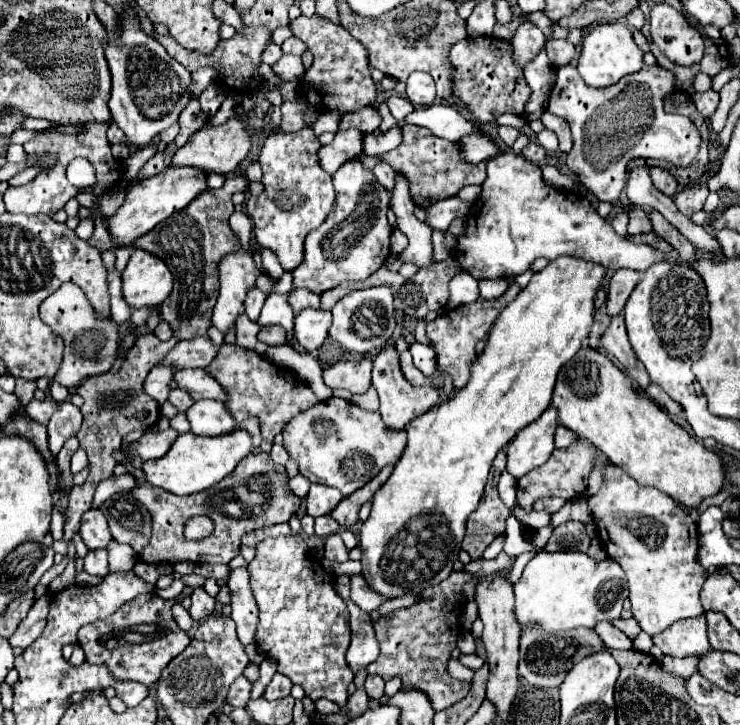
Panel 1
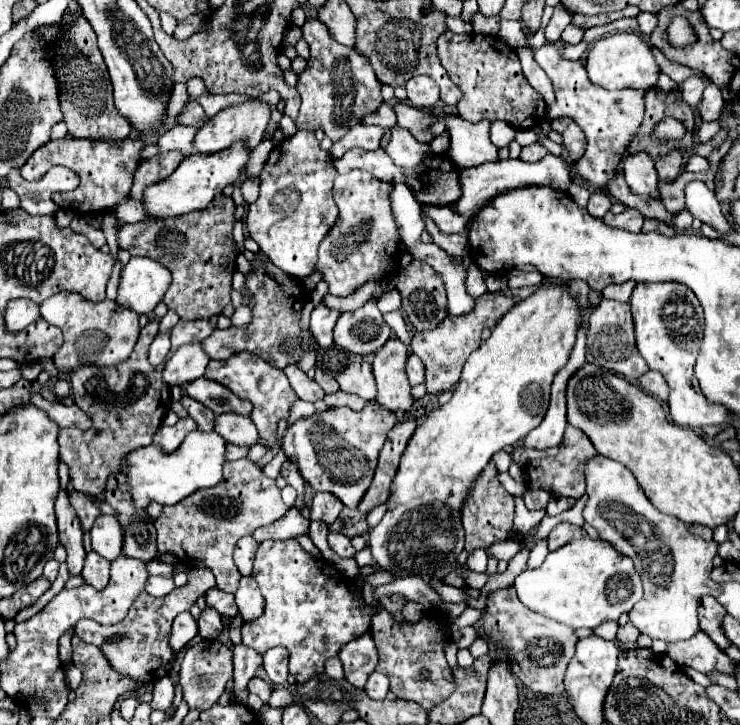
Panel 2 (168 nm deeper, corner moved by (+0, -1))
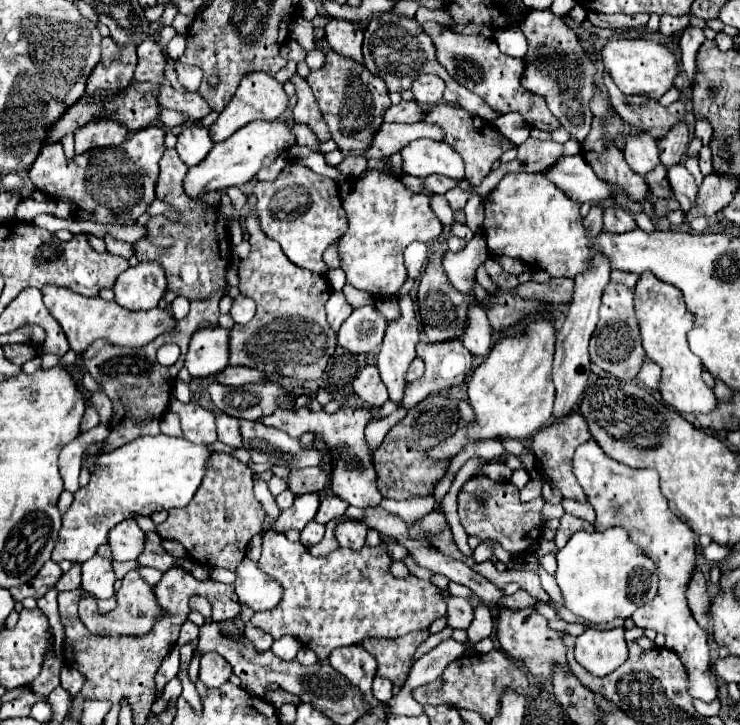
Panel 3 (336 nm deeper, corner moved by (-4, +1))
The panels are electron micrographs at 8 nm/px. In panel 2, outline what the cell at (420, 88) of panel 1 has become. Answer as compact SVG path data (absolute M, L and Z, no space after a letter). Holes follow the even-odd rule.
M412 76L406 84L408 102L416 108L432 108L438 104L438 84L430 76Z

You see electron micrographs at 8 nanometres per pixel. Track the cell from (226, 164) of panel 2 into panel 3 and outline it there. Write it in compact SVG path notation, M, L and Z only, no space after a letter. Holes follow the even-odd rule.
M280 120L250 122L248 126L242 126L236 134L232 134L228 140L214 144L210 154L198 166L188 170L184 180L186 194L198 200L206 192L226 190L230 186L242 186L250 182L260 172L260 168L270 166L286 148L294 144L296 144L296 136L286 122L280 122Z

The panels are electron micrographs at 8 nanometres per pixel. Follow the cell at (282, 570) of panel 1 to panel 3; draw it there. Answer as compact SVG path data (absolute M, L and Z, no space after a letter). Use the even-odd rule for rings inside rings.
M268 530L262 540L262 556L258 560L258 566L266 574L282 582L284 596L276 608L268 612L256 612L252 616L252 624L272 634L274 638L282 638L288 634L296 636L306 648L316 652L318 660L324 660L338 646L352 646L362 642L364 638L398 638L408 632L426 630L434 620L446 616L446 604L442 600L442 594L430 580L420 580L412 574L408 574L406 578L394 578L390 574L390 564L392 558L384 542L376 548L338 548L324 558L314 558L300 542L290 542L282 532Z

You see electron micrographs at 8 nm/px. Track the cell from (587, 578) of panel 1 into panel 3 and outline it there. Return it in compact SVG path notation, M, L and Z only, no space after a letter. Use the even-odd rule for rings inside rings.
M620 526L592 534L580 530L568 540L556 558L556 580L562 590L566 608L582 616L588 624L630 618L642 604L656 596L656 564L628 538L628 530Z

